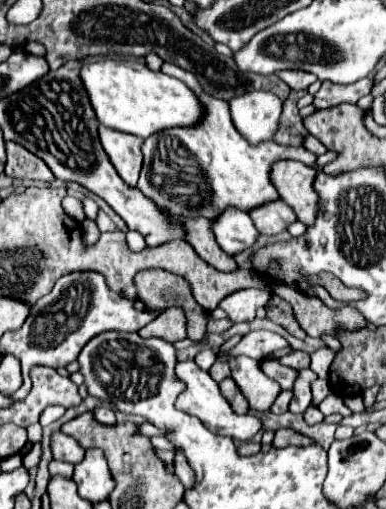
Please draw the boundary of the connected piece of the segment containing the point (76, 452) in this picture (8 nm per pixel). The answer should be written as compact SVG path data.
M61 431L53 435L51 451L53 451L53 457L57 461L67 461L73 465L77 465L77 461L81 461L81 457L85 457L85 451L77 445L77 441Z

